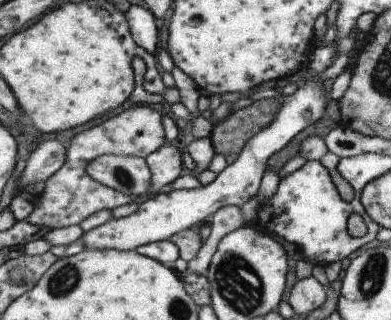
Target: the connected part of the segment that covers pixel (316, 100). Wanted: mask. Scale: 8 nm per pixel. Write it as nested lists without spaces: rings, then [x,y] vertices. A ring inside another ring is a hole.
[[[306,81],[304,85],[298,84],[292,95],[283,96],[278,101],[280,111],[274,117],[274,121],[251,137],[239,154],[229,159],[226,167],[215,174],[215,178],[205,186],[191,190],[172,190],[168,193],[155,193],[146,197],[137,205],[137,210],[132,214],[121,217],[110,217],[105,223],[84,232],[80,241],[85,249],[115,249],[134,250],[136,247],[158,240],[169,240],[171,235],[178,231],[190,230],[206,222],[220,207],[224,205],[241,206],[254,195],[257,195],[259,183],[266,169],[266,159],[280,151],[294,135],[298,135],[302,129],[316,123],[326,107],[324,99],[326,91],[322,83],[318,81]]]

